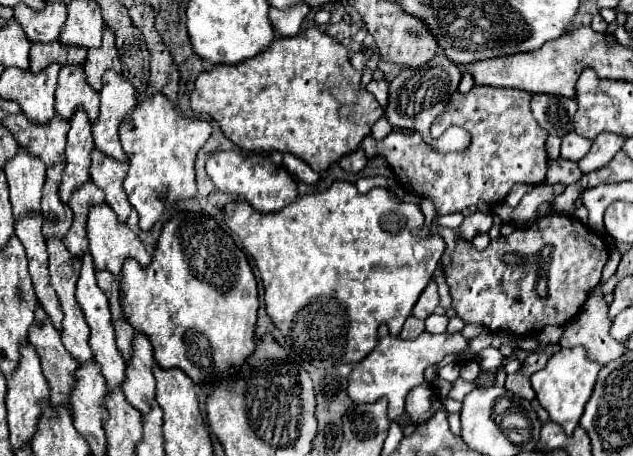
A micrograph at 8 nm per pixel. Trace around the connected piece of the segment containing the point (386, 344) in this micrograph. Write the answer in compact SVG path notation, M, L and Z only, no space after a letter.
M381 326L379 330L379 344L361 360L355 364L355 368L349 374L349 398L355 404L367 404L375 402L377 398L389 400L389 418L395 420L405 410L405 398L411 392L411 388L425 382L425 368L441 362L445 356L455 354L466 359L466 350L469 340L465 340L461 332L455 334L429 334L423 332L415 340L403 340L389 334L387 326Z

